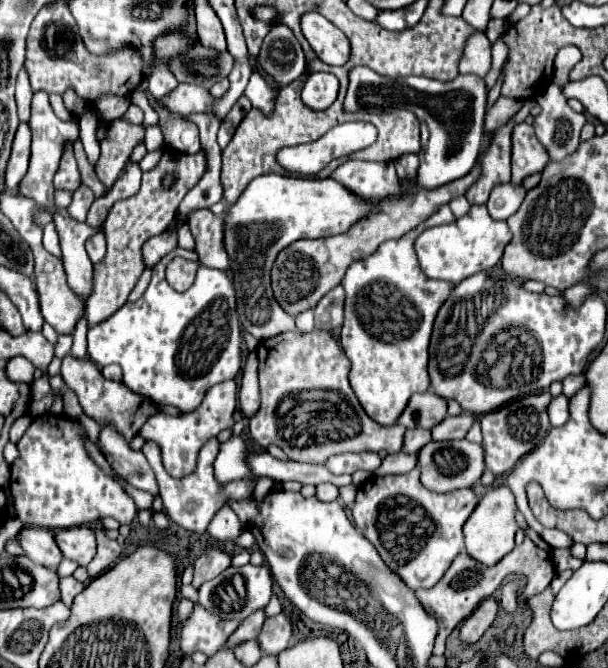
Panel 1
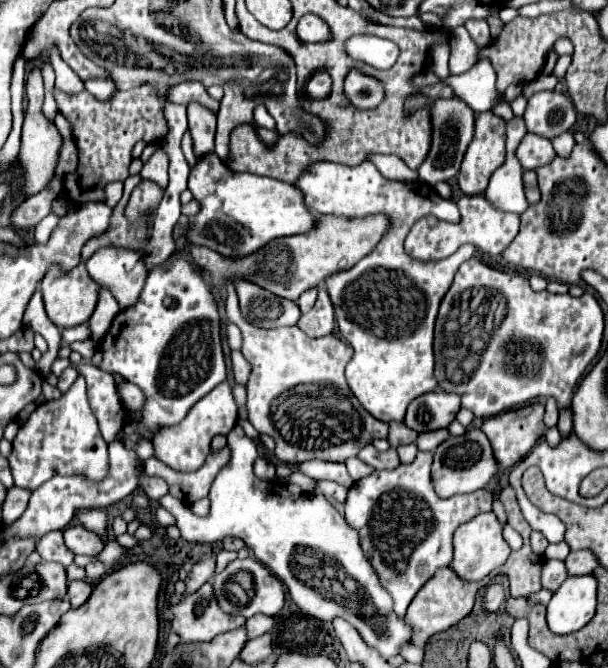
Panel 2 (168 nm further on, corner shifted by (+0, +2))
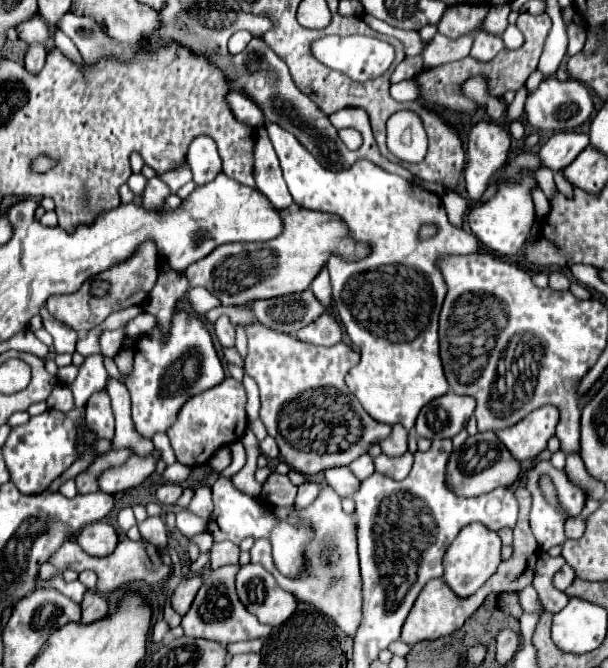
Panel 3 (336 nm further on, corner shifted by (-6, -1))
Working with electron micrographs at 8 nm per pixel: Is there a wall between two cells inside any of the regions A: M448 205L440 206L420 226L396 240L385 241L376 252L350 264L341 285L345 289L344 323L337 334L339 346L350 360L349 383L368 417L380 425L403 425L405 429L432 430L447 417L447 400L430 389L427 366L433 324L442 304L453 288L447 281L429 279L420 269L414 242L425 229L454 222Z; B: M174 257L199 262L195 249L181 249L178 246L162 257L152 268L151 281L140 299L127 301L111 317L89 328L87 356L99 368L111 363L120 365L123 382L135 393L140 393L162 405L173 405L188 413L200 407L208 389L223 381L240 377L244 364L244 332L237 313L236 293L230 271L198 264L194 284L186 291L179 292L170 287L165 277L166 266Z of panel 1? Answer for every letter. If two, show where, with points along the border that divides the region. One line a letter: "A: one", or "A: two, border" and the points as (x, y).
A: two, border (430, 389), (416, 392), (407, 401), (396, 420), (397, 423)
B: one

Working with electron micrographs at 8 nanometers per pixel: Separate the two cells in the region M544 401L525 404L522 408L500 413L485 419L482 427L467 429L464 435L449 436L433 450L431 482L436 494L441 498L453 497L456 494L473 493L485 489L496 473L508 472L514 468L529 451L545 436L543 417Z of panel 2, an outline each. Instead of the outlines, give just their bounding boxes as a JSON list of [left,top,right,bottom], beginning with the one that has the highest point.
[[482,401,545,472],[431,428,501,498]]

